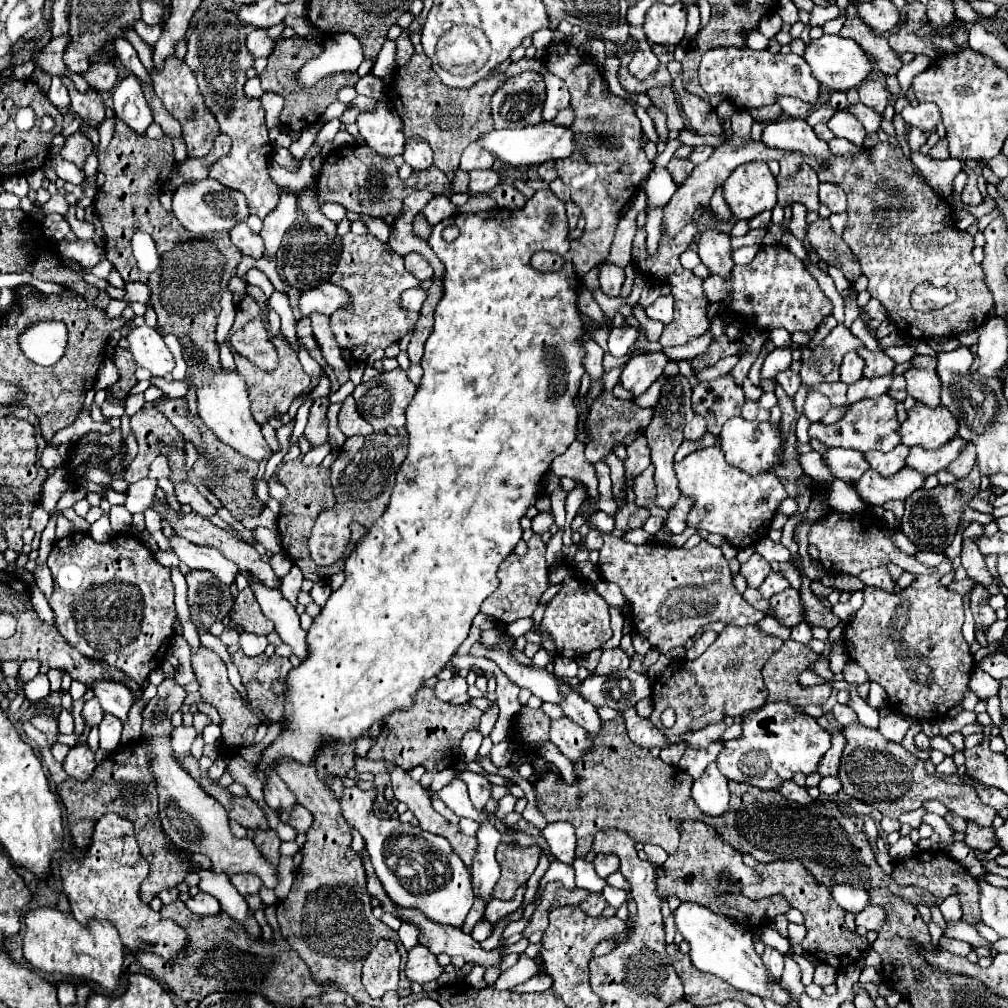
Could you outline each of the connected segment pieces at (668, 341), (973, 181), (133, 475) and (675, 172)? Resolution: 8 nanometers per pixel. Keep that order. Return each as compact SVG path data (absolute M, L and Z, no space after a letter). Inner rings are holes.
M695 221L687 223L687 227L683 227L683 231L679 231L679 235L675 237L669 237L669 235L661 235L661 241L659 241L659 249L655 255L647 255L647 249L645 249L645 243L647 243L647 231L643 227L637 229L635 233L635 239L633 239L633 263L642 270L643 274L651 280L658 283L665 283L671 286L671 295L675 299L675 319L665 325L663 329L663 335L659 339L659 343L663 347L671 345L671 347L677 347L677 345L687 345L691 339L697 339L701 335L705 335L709 329L711 329L711 319L707 315L707 297L703 295L703 281L693 275L691 271L683 269L681 263L679 263L679 255L693 243L693 239L699 235L699 225Z
M975 173L969 175L967 185L965 185L963 191L961 191L961 199L963 199L963 203L967 203L967 205L977 205L977 203L983 201L983 197L981 197L981 193L979 193L979 187L977 187L977 175L975 175Z
M145 409L131 417L131 431L137 437L139 453L133 459L133 463L125 469L125 481L135 483L139 479L145 479L149 473L149 465L157 455L161 455L159 445L171 445L183 449L183 437L179 431L171 425L171 421L157 409Z
M671 159L669 161L669 165L667 165L667 169L669 169L669 173L673 175L673 179L677 181L677 183L681 183L681 181L685 181L687 179L687 175L693 171L693 163L689 161L689 159Z

